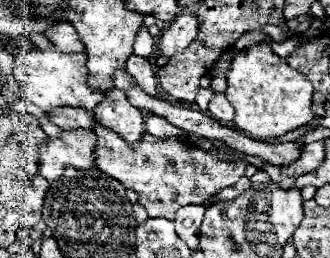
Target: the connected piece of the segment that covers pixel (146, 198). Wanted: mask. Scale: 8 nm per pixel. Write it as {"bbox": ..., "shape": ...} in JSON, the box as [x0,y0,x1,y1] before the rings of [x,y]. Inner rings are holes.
{"bbox":[94,123,246,219],"shape":[[[98,123],[94,133],[98,135],[96,167],[118,179],[124,187],[134,189],[138,193],[138,203],[150,217],[174,219],[180,207],[202,205],[224,187],[234,185],[246,171],[246,161],[230,159],[234,149],[228,149],[228,145],[204,151],[180,139],[158,139],[152,135],[144,135],[136,145],[128,145],[122,137]]]}

